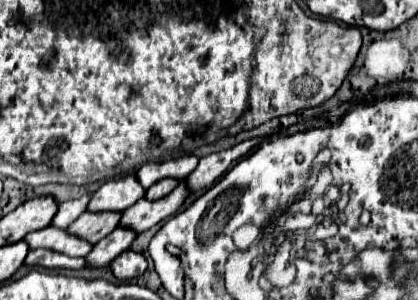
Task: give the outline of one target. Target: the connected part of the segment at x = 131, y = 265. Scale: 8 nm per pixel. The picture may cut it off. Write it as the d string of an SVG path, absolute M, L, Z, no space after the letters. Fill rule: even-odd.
M127 249L117 259L113 259L109 267L111 267L111 271L117 279L125 281L125 279L133 279L133 277L143 275L145 269L147 269L147 261L141 253L135 253L135 251Z

